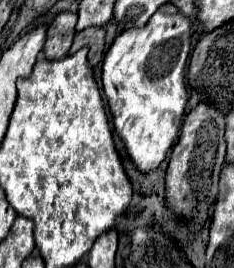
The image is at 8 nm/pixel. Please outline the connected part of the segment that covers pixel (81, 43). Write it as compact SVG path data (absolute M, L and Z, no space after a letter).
M90 27L90 29L76 33L74 43L70 47L70 53L76 53L82 47L88 47L88 63L92 67L100 65L100 61L104 57L104 29L102 27Z

